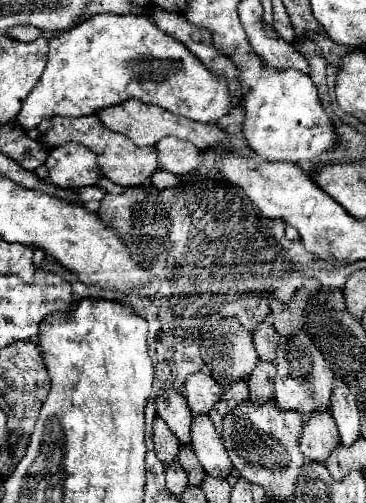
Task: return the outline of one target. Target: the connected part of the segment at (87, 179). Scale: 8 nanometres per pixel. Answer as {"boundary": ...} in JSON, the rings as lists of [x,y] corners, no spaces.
{"boundary":[[[78,142],[52,148],[48,152],[46,168],[48,168],[48,176],[52,184],[60,188],[92,186],[102,176],[98,172],[94,152]]]}

